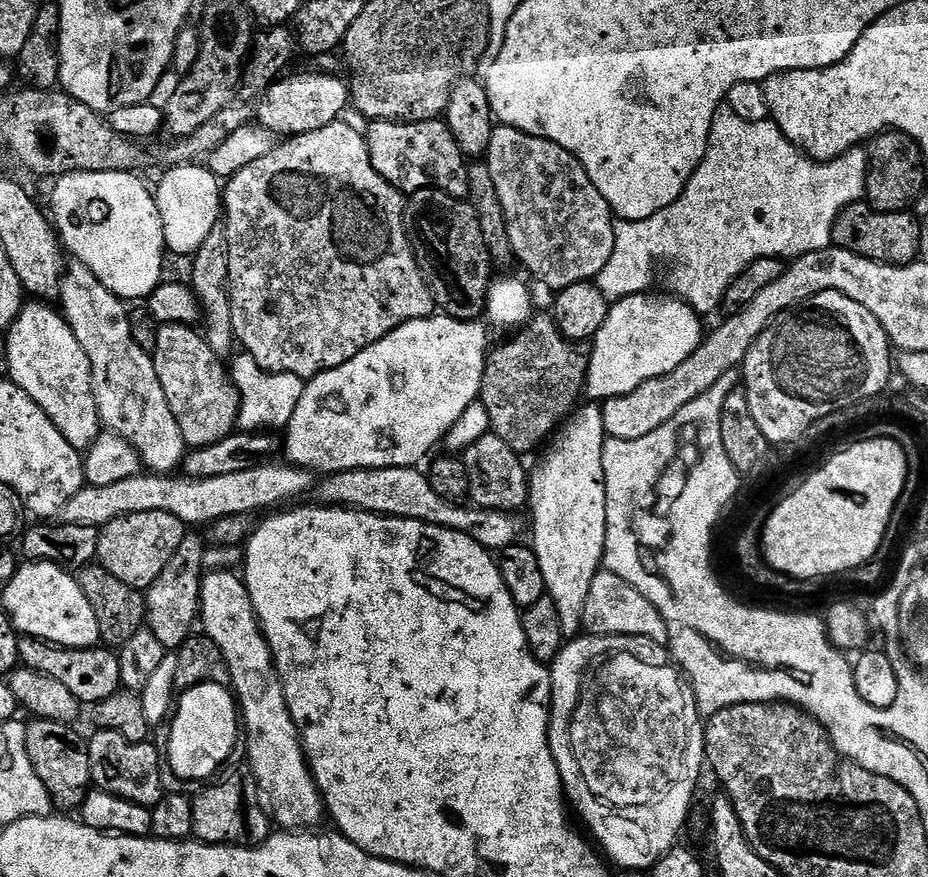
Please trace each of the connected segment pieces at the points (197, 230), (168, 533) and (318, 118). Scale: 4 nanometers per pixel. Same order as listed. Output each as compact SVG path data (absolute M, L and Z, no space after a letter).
M195 164L184 165L167 169L154 190L156 205L159 208L159 216L162 218L164 244L169 253L174 252L178 256L193 257L204 244L210 232L219 225L223 209L222 184L219 177L213 175L210 168Z
M146 510L138 514L126 514L122 518L114 518L109 524L105 524L103 528L99 529L100 537L96 551L98 563L100 567L110 570L110 574L114 574L114 578L126 582L126 586L146 590L154 582L154 578L158 578L158 574L162 574L162 570L166 570L166 562L170 562L170 558L174 558L178 546L182 546L185 531L186 525L181 520L174 514L162 510Z
M321 70L300 72L297 76L285 75L276 81L267 92L263 93L254 116L259 127L270 131L280 138L301 136L314 130L322 130L326 126L337 123L340 116L350 104L350 88L339 80L339 75L329 74Z

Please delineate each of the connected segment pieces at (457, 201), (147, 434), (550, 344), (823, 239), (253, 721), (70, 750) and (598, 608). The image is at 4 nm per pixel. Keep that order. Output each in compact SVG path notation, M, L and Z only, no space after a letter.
M423 188L422 190L411 193L411 195L407 197L404 210L404 227L408 230L408 241L412 243L412 253L416 255L420 273L424 276L424 281L428 283L428 289L432 291L432 298L436 301L437 309L439 309L443 315L453 316L456 320L476 320L477 318L483 317L488 303L488 290L494 283L494 275L492 276L494 261L490 253L488 253L486 238L482 238L482 226L478 226L478 214L472 209L471 203L469 203L467 199L446 194L440 188Z
M75 262L67 265L64 278L60 282L59 303L64 304L62 315L74 330L74 338L82 346L86 358L90 358L92 367L92 385L94 398L98 402L101 425L109 432L116 432L135 446L140 454L143 467L156 474L172 474L181 467L186 455L186 445L182 438L182 430L178 430L178 422L174 418L174 410L170 410L170 402L166 402L166 390L162 390L162 382L158 382L158 370L150 353L142 350L138 342L130 334L128 321L129 309L125 301L115 296L86 266Z
M548 314L533 315L513 336L516 337L506 341L501 348L491 349L484 381L480 387L479 403L484 404L486 412L490 414L490 429L494 435L502 438L502 442L506 442L510 450L527 454L536 447L539 449L559 429L565 417L577 407L581 399L579 396L584 392L584 379L588 377L589 353L585 349L583 352L580 349L583 347L577 341L567 340Z
M721 106L714 114L714 122L710 130L706 154L702 158L700 165L694 170L694 174L688 180L688 185L682 190L682 194L666 210L662 210L645 220L617 219L615 221L614 254L610 254L610 262L606 262L606 266L602 266L602 270L596 275L594 282L602 290L602 294L608 297L609 301L625 300L627 296L638 296L647 293L651 289L648 287L656 280L655 268L660 263L664 263L669 268L667 291L685 300L695 312L707 314L707 312L712 312L715 308L719 309L721 307L730 282L734 282L734 278L738 278L738 274L742 274L742 270L746 270L746 266L750 266L750 262L760 260L764 256L799 258L807 252L817 252L829 247L832 244L832 227L840 211L847 208L850 204L865 199L864 187L866 186L867 177L868 154L863 147L851 148L849 152L843 152L842 155L834 160L825 160L823 162L813 160L811 156L801 152L795 144L788 141L786 134L782 134L782 130L772 123L771 119L760 122L748 122L740 118L730 107Z
M212 570L205 575L200 587L199 623L202 625L203 635L210 637L218 650L226 658L226 666L230 677L231 687L234 689L235 699L238 701L239 711L242 713L242 732L248 742L247 763L256 778L257 789L262 793L270 816L277 827L284 830L308 830L317 827L321 818L325 817L324 799L312 776L312 770L304 758L304 745L300 742L300 732L292 720L292 715L286 702L284 687L272 660L272 651L264 637L264 631L256 617L254 606L248 597L248 587L239 575L232 570Z
M32 718L29 721L24 724L26 754L38 774L38 778L42 778L42 786L46 786L53 805L57 809L79 809L84 797L93 787L90 758L88 757L88 740L80 737L72 729L71 723L63 724L39 718Z
M601 570L594 582L590 582L590 594L586 594L586 606L582 610L582 622L583 631L590 636L641 636L644 642L651 642L656 646L664 646L668 642L668 627L654 602L638 594L638 590L630 586L630 582L607 570Z

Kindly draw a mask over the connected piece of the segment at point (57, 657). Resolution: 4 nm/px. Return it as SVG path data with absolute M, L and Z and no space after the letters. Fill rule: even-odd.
M31 638L21 639L20 642L20 664L42 674L50 674L50 678L58 678L58 682L62 682L62 686L66 686L66 690L70 690L70 694L74 694L74 698L84 706L102 702L102 698L110 698L110 694L121 691L119 661L119 655L104 646L58 648L49 644L47 640Z

